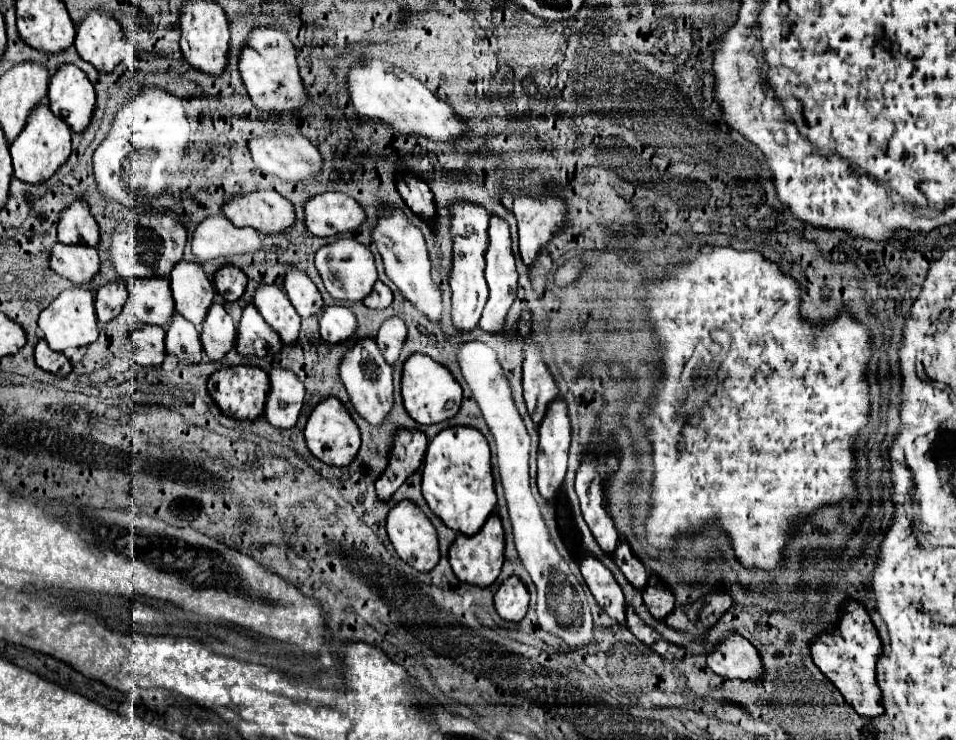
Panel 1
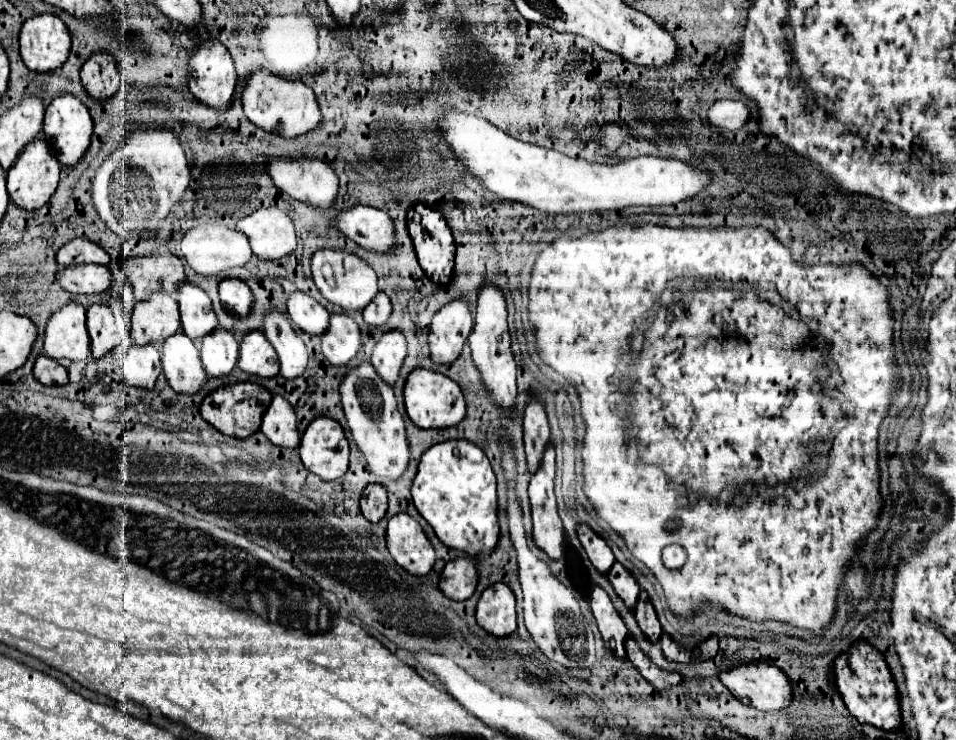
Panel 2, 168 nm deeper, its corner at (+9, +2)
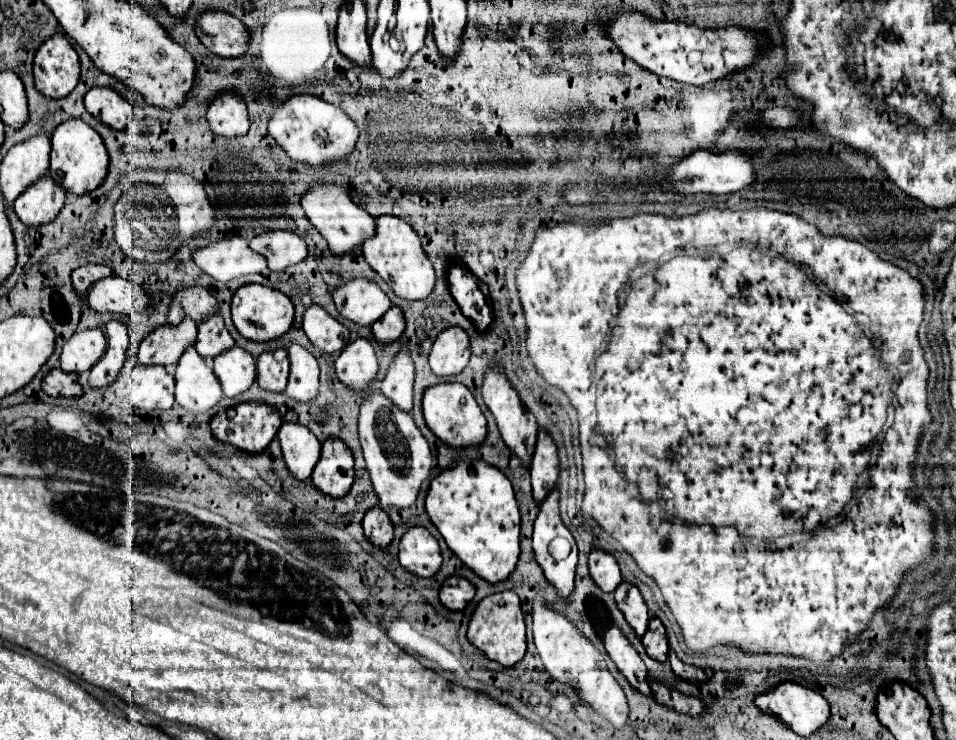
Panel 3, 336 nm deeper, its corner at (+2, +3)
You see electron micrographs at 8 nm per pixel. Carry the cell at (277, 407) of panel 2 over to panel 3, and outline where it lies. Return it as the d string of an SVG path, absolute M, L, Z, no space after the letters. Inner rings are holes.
M282 424L282 428L278 430L278 440L290 474L296 480L310 478L316 462L320 460L322 448L316 436L312 436L308 428L300 428L298 424Z

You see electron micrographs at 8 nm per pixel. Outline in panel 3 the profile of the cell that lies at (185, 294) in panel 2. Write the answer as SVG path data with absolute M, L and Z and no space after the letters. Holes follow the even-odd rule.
M208 316L204 324L198 324L198 342L194 348L202 358L216 358L228 352L232 346L234 340L224 328L222 316Z

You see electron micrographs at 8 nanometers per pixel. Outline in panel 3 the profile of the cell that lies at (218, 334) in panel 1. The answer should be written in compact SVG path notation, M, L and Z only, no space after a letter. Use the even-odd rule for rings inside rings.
M232 348L226 356L216 356L214 374L228 398L240 396L256 382L256 360L242 348Z

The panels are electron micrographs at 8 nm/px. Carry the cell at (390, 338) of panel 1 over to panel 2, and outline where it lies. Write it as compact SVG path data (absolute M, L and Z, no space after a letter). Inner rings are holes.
M391 329L383 333L377 345L373 347L371 363L377 369L377 373L381 373L381 379L393 385L399 377L399 369L405 355L407 355L407 343L403 333L399 329Z

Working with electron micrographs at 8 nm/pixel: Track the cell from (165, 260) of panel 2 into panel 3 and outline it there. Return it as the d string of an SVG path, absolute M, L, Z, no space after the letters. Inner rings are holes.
M186 286L178 290L172 298L168 322L180 324L184 316L190 316L194 322L202 322L216 312L220 312L218 302L204 286Z

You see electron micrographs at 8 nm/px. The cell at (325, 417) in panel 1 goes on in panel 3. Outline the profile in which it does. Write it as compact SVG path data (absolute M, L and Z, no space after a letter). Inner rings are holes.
M326 440L322 456L312 472L312 484L330 498L342 498L350 492L354 480L354 456L340 440Z

